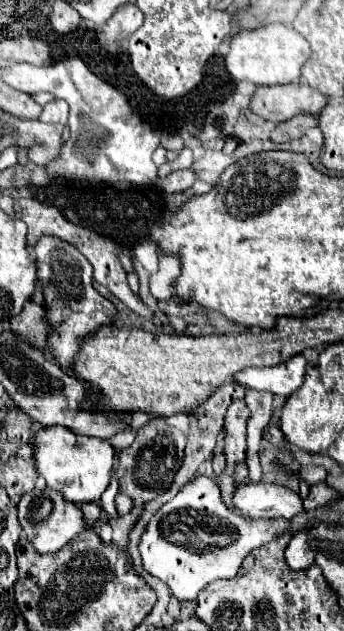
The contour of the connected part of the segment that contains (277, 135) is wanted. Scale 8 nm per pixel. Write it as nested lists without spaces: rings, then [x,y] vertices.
[[[301,114],[297,118],[283,122],[283,124],[277,124],[271,132],[271,140],[273,142],[289,142],[289,140],[301,138],[305,134],[305,130],[311,128],[311,126],[315,126],[315,116]]]

